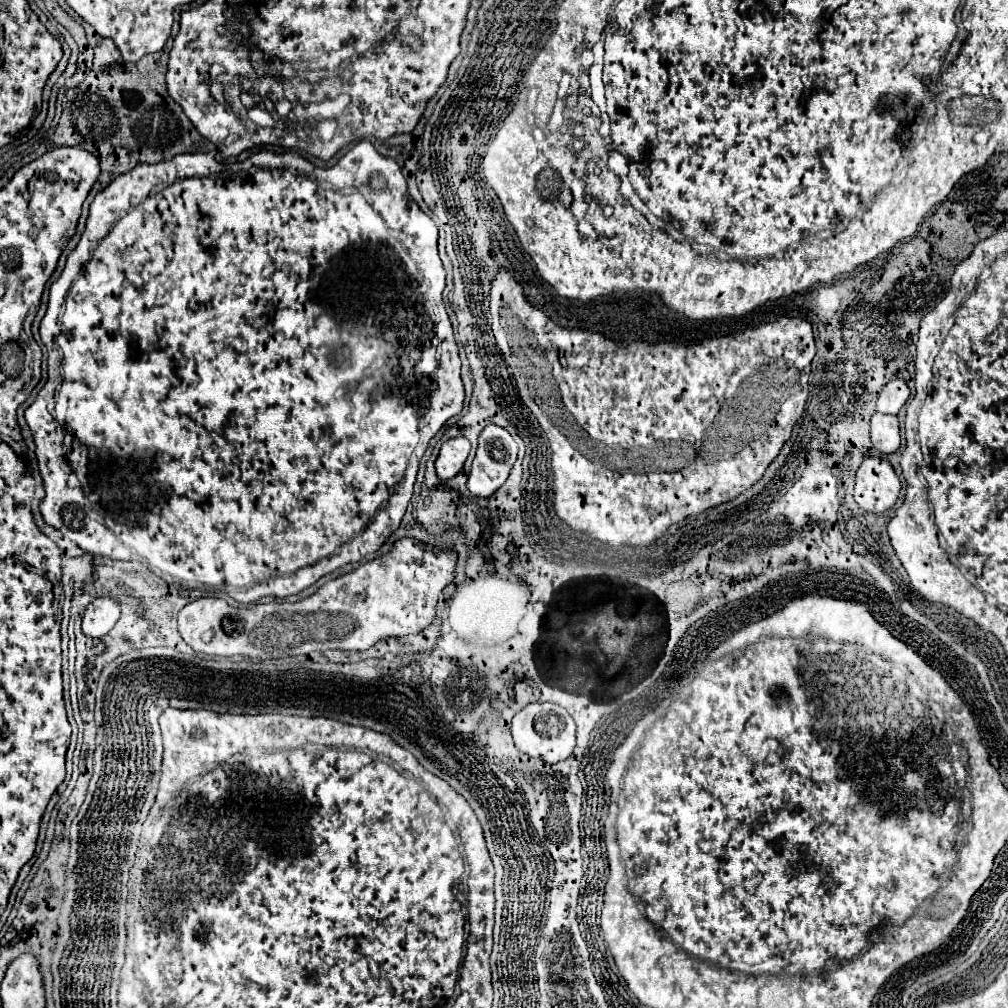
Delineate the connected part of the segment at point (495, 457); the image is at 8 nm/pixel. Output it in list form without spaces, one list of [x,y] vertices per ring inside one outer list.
[[[489,423],[479,435],[477,455],[467,481],[469,491],[475,497],[493,495],[509,477],[509,471],[517,459],[517,443],[507,429]]]

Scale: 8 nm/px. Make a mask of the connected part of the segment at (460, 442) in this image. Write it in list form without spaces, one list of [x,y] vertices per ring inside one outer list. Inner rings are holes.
[[[455,437],[455,439],[447,439],[443,445],[441,445],[441,451],[439,451],[439,457],[435,461],[435,467],[437,467],[437,475],[441,479],[449,479],[449,477],[455,477],[465,459],[469,455],[469,441],[465,437]]]

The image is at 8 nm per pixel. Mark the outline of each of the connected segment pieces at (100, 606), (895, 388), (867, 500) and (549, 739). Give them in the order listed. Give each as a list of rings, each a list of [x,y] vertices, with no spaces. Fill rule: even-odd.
[[[95,597],[83,613],[83,633],[87,637],[103,637],[119,621],[119,603],[111,597]]]
[[[895,379],[895,381],[889,381],[879,399],[877,399],[877,411],[881,413],[891,413],[891,415],[897,415],[899,409],[905,405],[905,401],[909,399],[909,387],[903,379]]]
[[[867,457],[857,469],[855,501],[867,513],[889,511],[901,493],[901,481],[887,459]]]
[[[531,703],[513,717],[511,725],[515,747],[545,763],[567,759],[575,749],[575,723],[573,717],[555,703]]]

